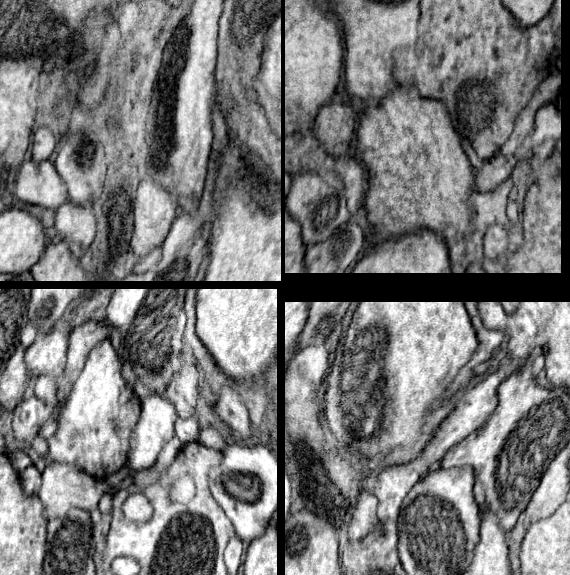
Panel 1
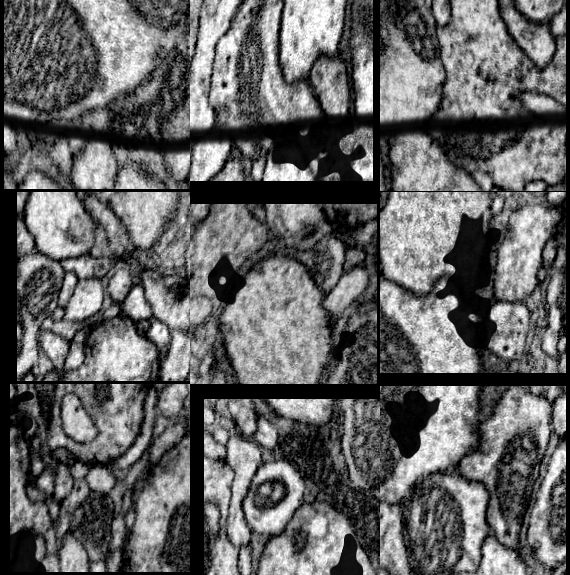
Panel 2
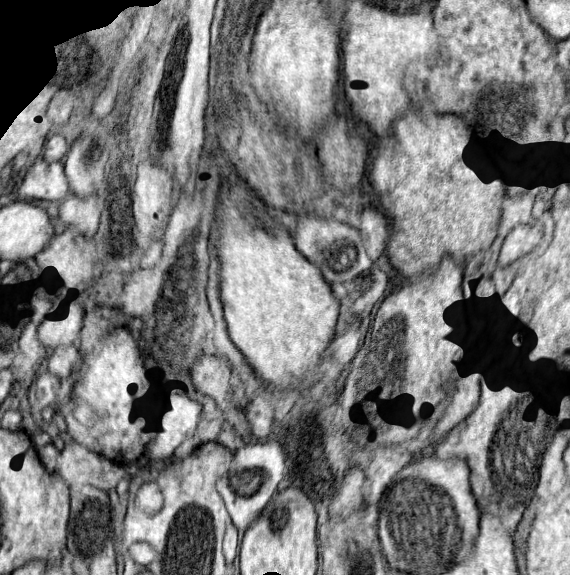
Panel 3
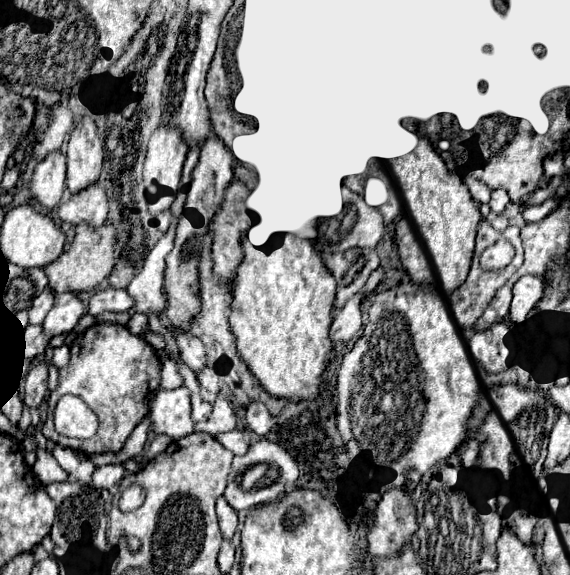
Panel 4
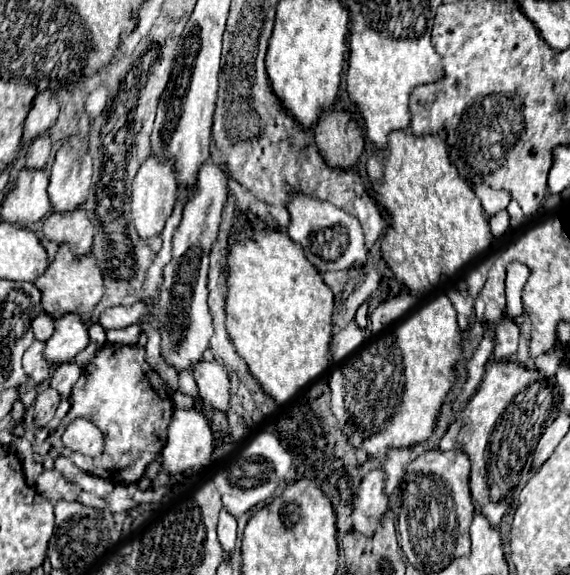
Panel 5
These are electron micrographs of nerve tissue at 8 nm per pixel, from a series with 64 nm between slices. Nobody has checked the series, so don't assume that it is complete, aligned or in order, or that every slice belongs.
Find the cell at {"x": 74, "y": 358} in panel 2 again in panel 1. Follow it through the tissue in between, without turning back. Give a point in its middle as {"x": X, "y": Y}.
{"x": 46, "y": 390}

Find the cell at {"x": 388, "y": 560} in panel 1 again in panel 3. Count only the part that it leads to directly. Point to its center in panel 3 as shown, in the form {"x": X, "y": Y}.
{"x": 350, "y": 556}

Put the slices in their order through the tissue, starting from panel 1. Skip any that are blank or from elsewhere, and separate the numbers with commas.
1, 3, 5, 4, 2

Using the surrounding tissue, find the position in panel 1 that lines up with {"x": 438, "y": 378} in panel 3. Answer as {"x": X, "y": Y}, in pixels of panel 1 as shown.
{"x": 442, "y": 394}

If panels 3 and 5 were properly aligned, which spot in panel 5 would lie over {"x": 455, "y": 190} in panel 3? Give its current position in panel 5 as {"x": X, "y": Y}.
{"x": 439, "y": 205}

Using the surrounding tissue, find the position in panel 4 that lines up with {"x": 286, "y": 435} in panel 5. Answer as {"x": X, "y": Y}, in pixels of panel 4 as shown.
{"x": 293, "y": 444}

